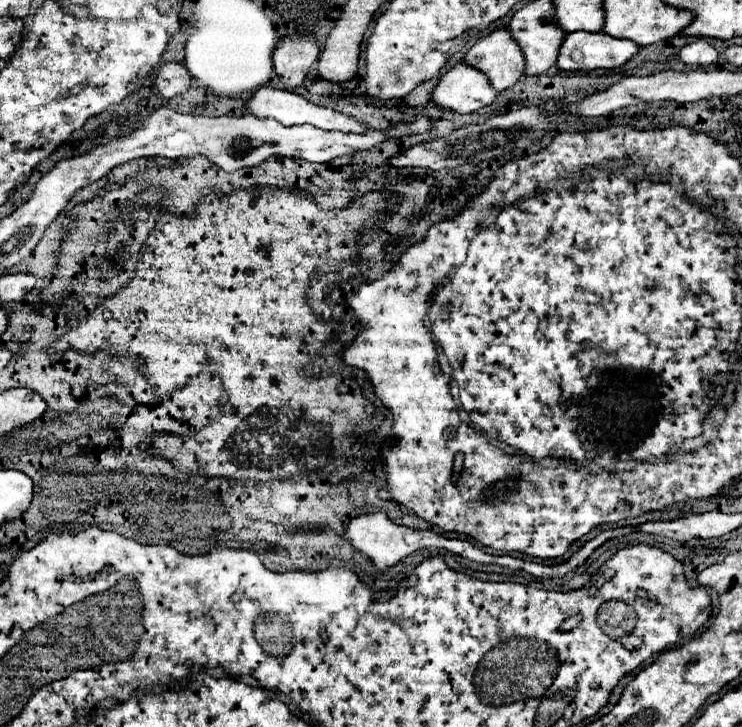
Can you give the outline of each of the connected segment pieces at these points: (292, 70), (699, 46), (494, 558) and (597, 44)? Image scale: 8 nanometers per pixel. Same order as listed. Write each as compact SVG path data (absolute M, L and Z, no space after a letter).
M290 35L274 49L274 71L286 89L300 87L318 59L318 43L310 35Z
M696 39L694 43L688 43L686 47L682 47L680 51L680 59L686 65L696 65L696 67L712 65L718 61L718 57L720 53L706 39Z
M364 513L364 515L358 515L354 519L350 519L348 527L346 527L346 533L344 537L356 547L360 549L364 555L368 555L372 559L372 563L378 567L378 569L386 569L386 567L392 567L396 565L400 559L412 555L412 551L416 549L422 549L422 547L440 547L440 549L448 549L464 559L470 559L474 563L494 563L494 565L500 565L500 567L508 567L508 569L514 569L514 571L526 571L530 575L534 575L537 578L562 578L570 571L574 571L576 567L580 567L600 545L611 540L612 537L608 537L608 531L600 533L596 539L588 541L578 553L574 553L570 557L568 563L562 563L562 565L540 565L540 563L534 563L534 561L524 561L524 559L514 559L514 557L508 557L508 555L490 555L490 553L484 553L482 549L474 547L472 543L468 541L462 541L462 539L448 539L444 535L436 535L428 529L410 529L410 527L402 527L402 525L396 525L392 523L384 513Z
M576 31L566 35L560 47L558 69L564 71L592 71L614 69L630 61L640 51L640 45L628 39L612 39L610 35Z

